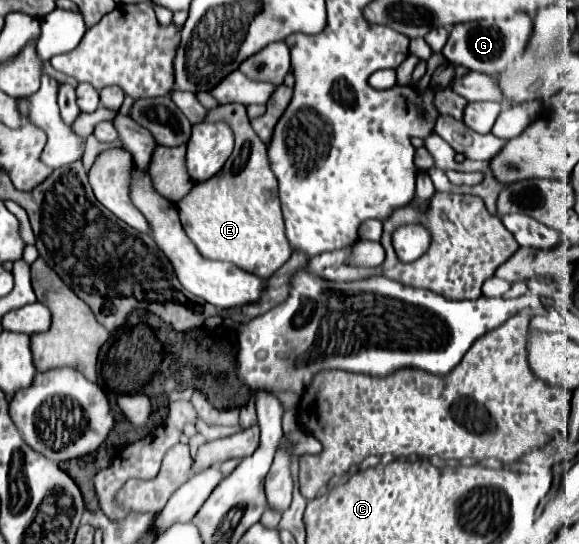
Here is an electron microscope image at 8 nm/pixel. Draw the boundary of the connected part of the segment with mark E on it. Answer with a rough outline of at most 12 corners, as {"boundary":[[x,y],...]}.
{"boundary":[[264,142],[236,146],[176,208],[204,258],[270,278],[292,254]]}

